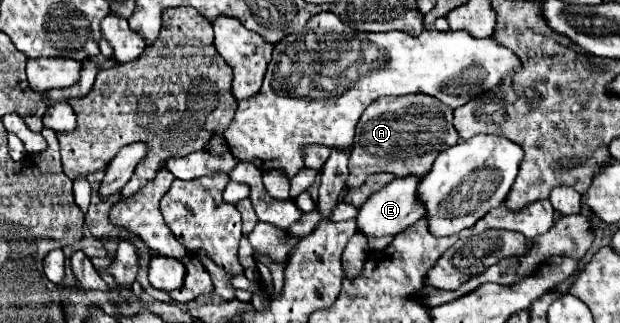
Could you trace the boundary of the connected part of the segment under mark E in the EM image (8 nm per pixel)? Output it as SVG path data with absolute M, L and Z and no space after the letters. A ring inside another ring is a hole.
M408 175L404 179L398 177L392 183L388 183L388 187L380 189L376 195L372 195L360 209L360 215L356 219L358 229L366 237L396 235L396 233L404 231L404 227L410 227L418 219L422 219L426 215L426 205L418 199L418 183L420 183L420 177L416 177L416 175Z

